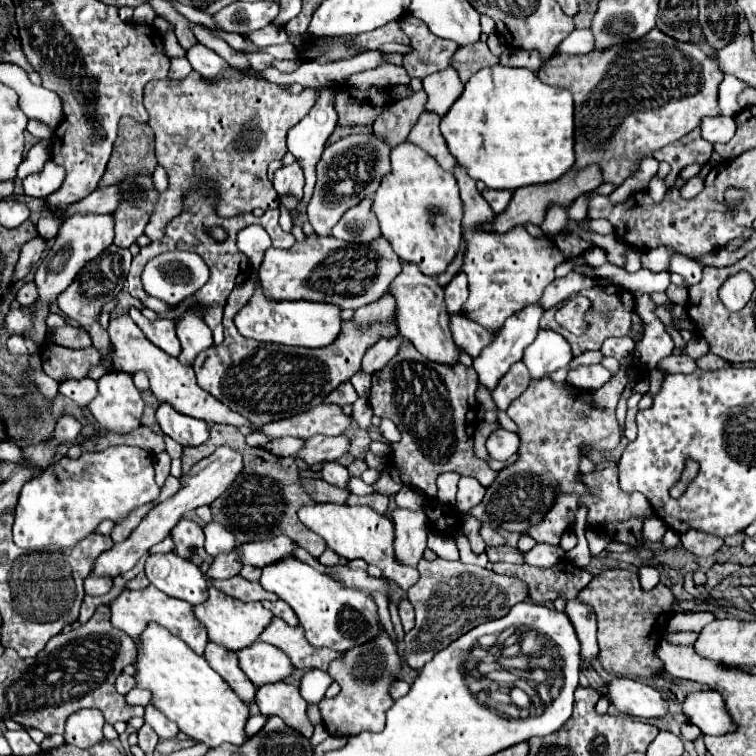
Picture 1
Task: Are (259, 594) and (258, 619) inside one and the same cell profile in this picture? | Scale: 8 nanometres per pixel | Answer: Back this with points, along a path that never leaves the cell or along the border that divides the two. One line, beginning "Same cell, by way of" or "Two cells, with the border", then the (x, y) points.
Two cells, with the border (209, 586), (219, 589), (220, 591), (222, 591), (222, 593), (225, 593), (230, 597), (240, 599), (240, 601), (262, 602)

